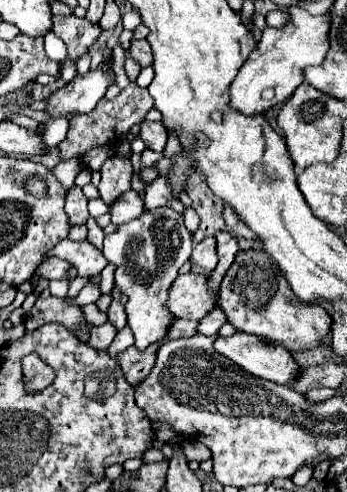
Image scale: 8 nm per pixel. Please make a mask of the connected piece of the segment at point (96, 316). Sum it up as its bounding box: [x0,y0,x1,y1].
[83,304,107,326]

